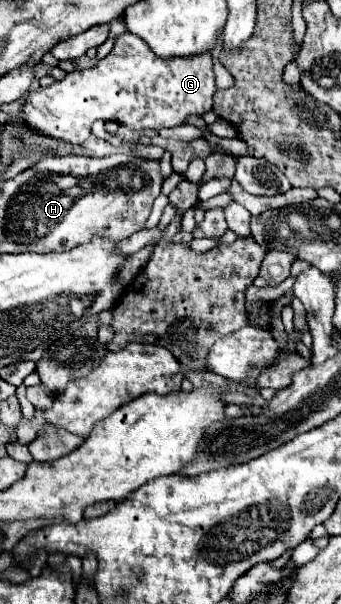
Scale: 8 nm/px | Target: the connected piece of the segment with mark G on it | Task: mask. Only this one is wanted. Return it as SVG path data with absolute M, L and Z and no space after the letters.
M126 31L116 37L114 49L96 67L72 71L50 87L32 89L22 113L32 129L78 145L88 139L90 125L96 119L154 131L182 125L188 115L202 115L212 109L214 91L210 55L162 59L140 37Z

